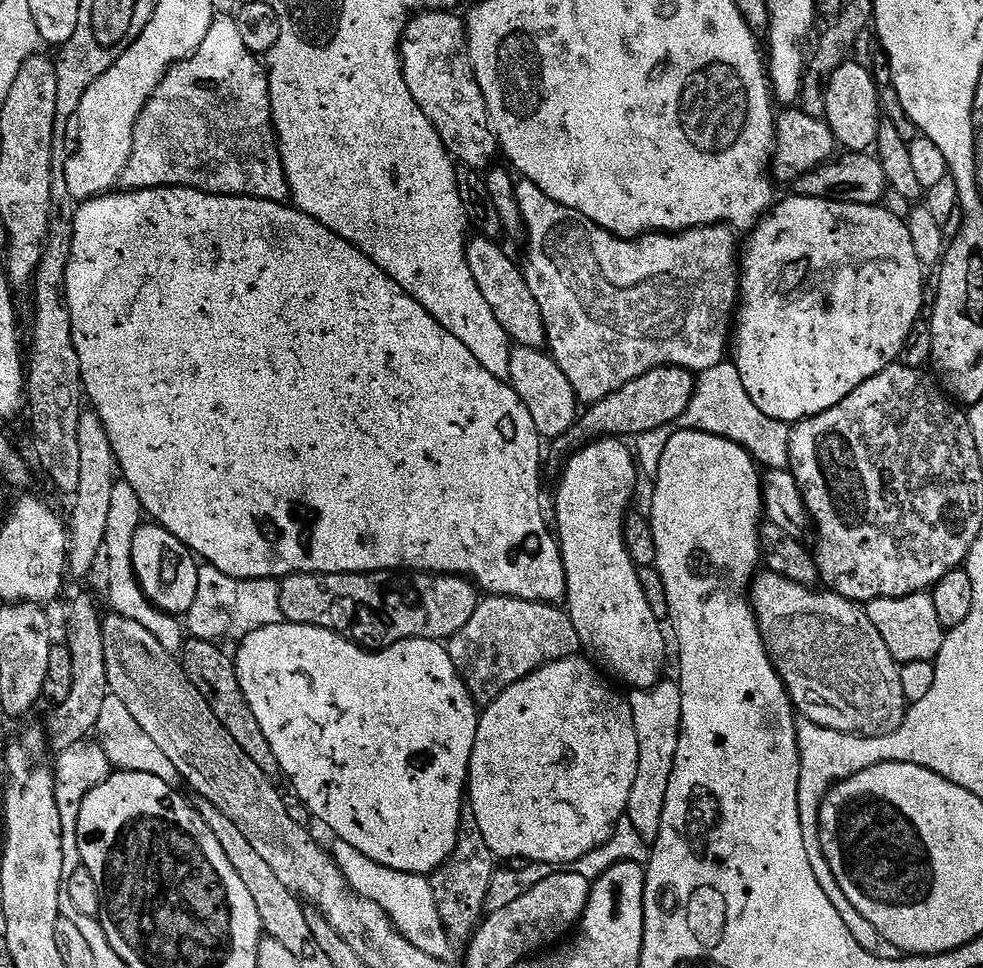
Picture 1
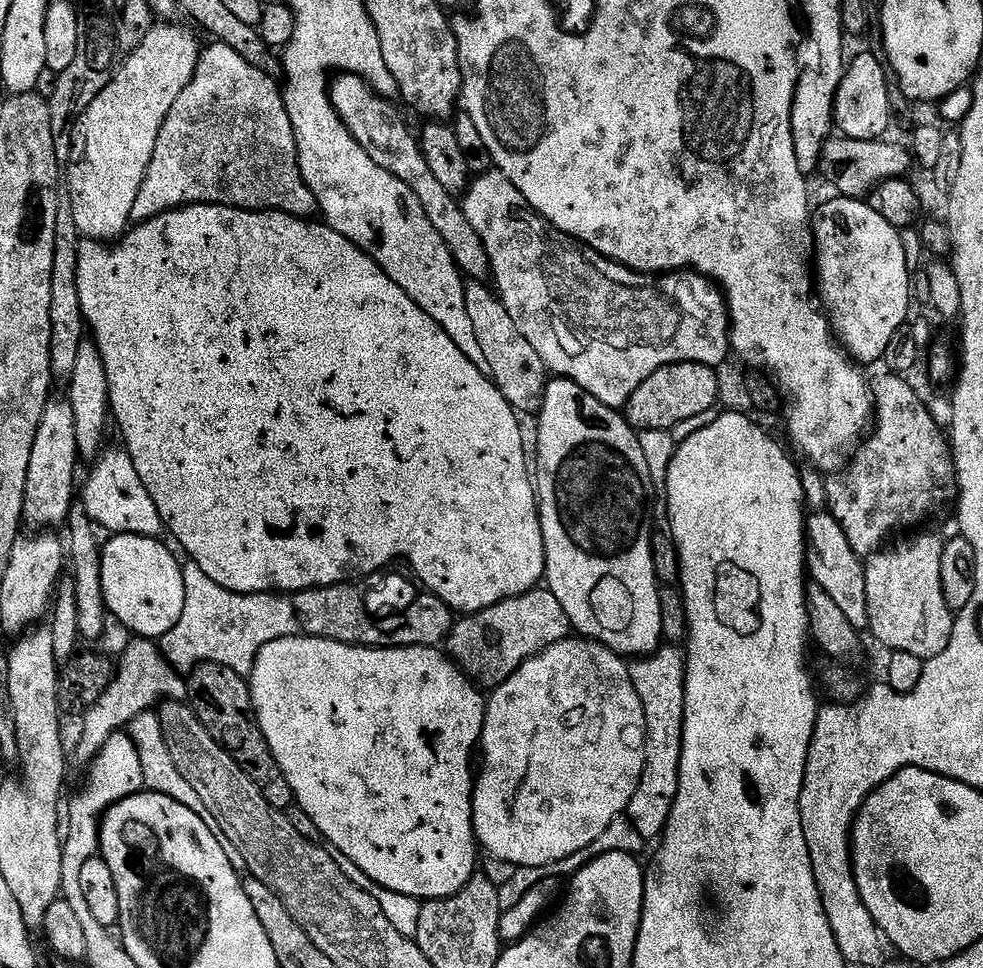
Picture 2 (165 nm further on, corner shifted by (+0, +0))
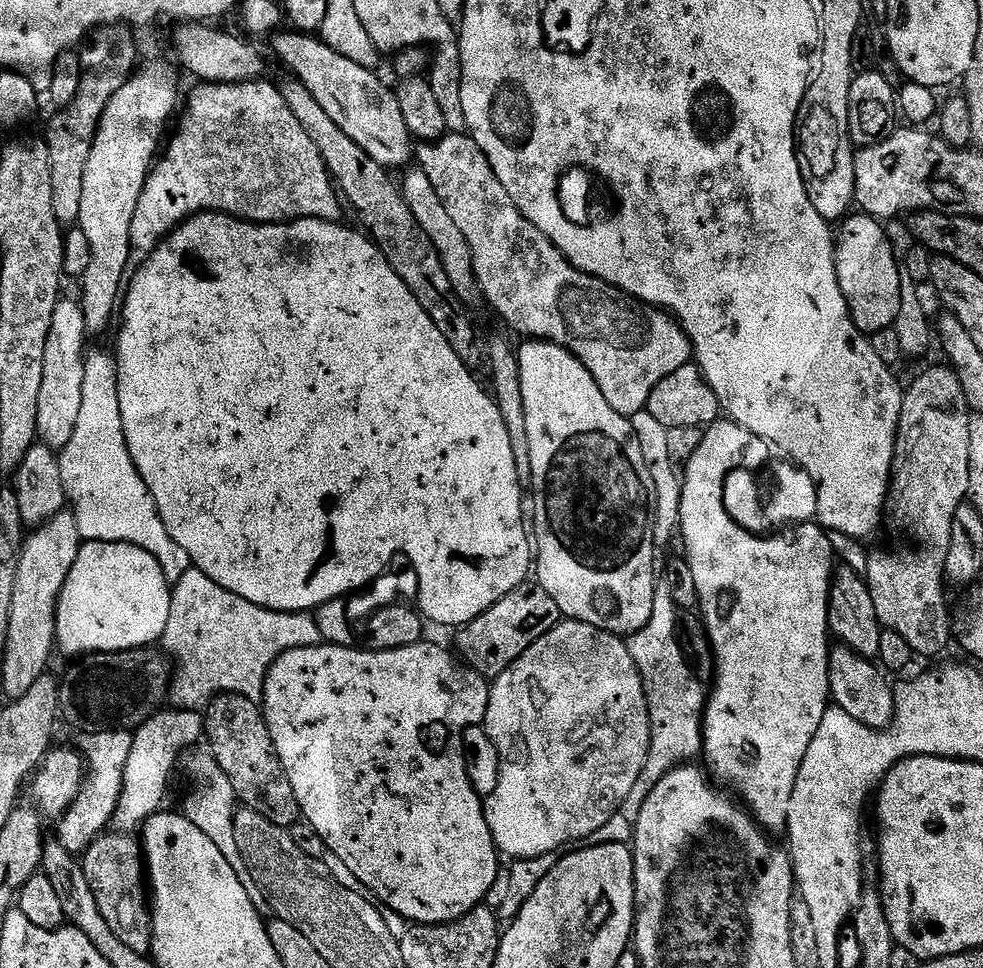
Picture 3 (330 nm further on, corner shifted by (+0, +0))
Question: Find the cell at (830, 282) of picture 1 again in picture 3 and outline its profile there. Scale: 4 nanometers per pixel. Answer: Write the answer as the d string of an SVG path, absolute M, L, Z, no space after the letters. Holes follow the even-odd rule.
M852 214L839 225L835 237L838 286L842 286L853 322L865 334L891 328L898 318L901 301L899 270L902 264L899 259L896 261L896 252L884 228L885 225L875 216Z

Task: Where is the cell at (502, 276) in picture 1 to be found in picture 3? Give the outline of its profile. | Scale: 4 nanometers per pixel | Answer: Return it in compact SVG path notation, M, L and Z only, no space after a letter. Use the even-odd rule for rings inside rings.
M295 30L284 31L277 31L271 37L277 58L314 95L329 118L383 168L405 167L414 152L414 139L404 122L395 91L388 88L373 69L343 58L319 37Z

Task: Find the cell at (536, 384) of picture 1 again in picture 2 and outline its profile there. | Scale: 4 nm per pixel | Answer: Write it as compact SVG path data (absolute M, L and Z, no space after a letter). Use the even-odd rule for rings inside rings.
M465 283L464 297L470 322L474 322L474 338L478 338L478 346L482 346L488 375L517 413L539 413L544 401L544 391L548 389L550 373L542 358L538 358L538 350L534 350L534 346L526 342L526 337L520 333L518 326L514 326L514 318L510 318L506 306L487 283Z

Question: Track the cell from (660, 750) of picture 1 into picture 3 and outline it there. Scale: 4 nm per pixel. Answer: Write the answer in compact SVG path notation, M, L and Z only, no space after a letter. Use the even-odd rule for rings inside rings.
M657 587L646 626L633 632L626 640L630 658L634 658L634 666L638 666L638 674L642 678L650 714L650 750L646 754L646 766L642 766L642 774L638 774L638 782L634 782L634 790L630 790L622 809L625 818L633 822L638 818L650 790L662 782L665 774L671 768L695 761L692 759L699 757L704 747L706 688L698 678L694 678L694 670L686 666L686 658L678 646L677 615L678 609L674 598L670 598L670 590Z

